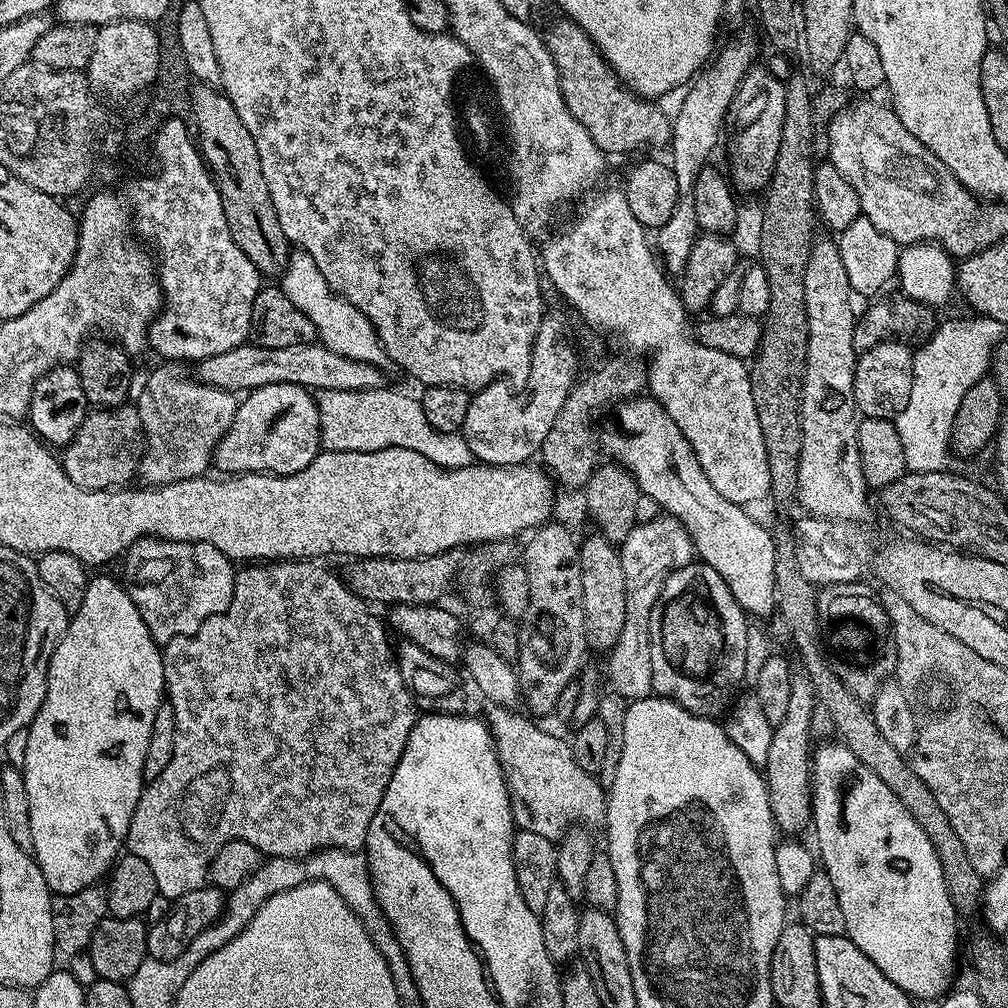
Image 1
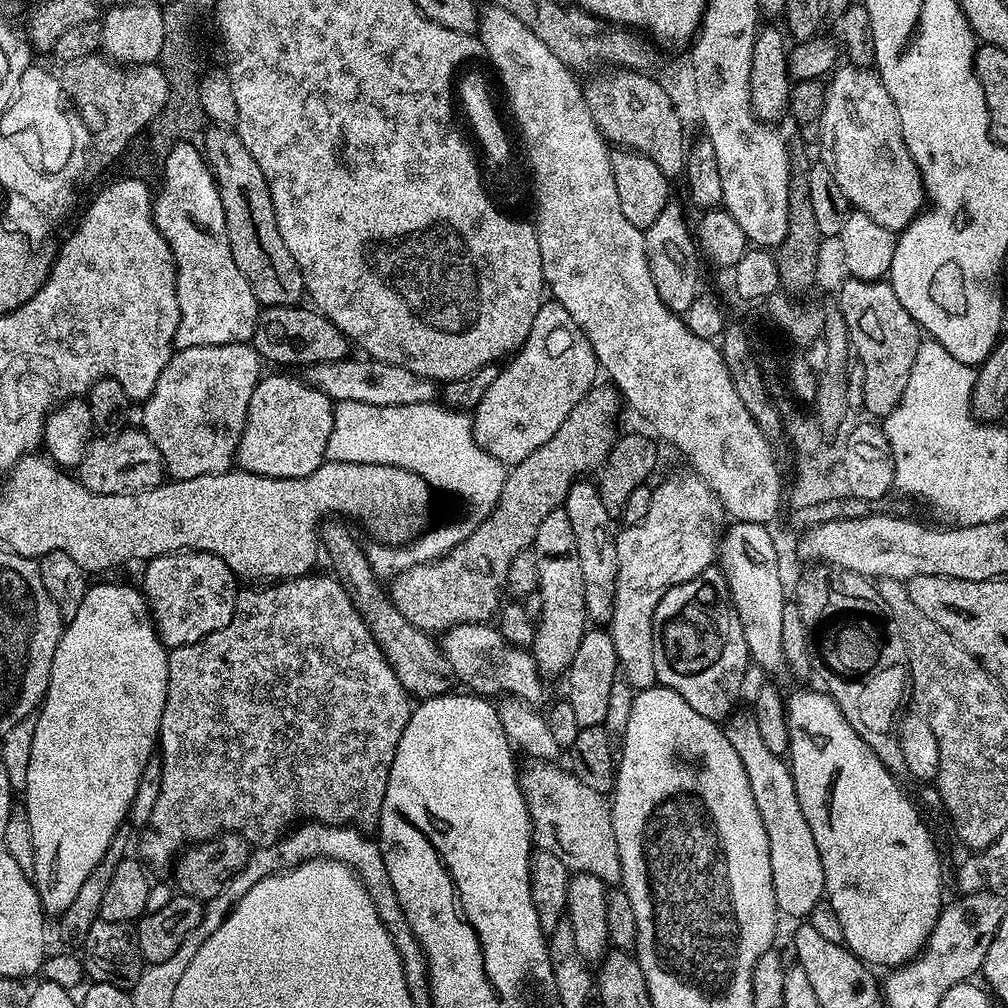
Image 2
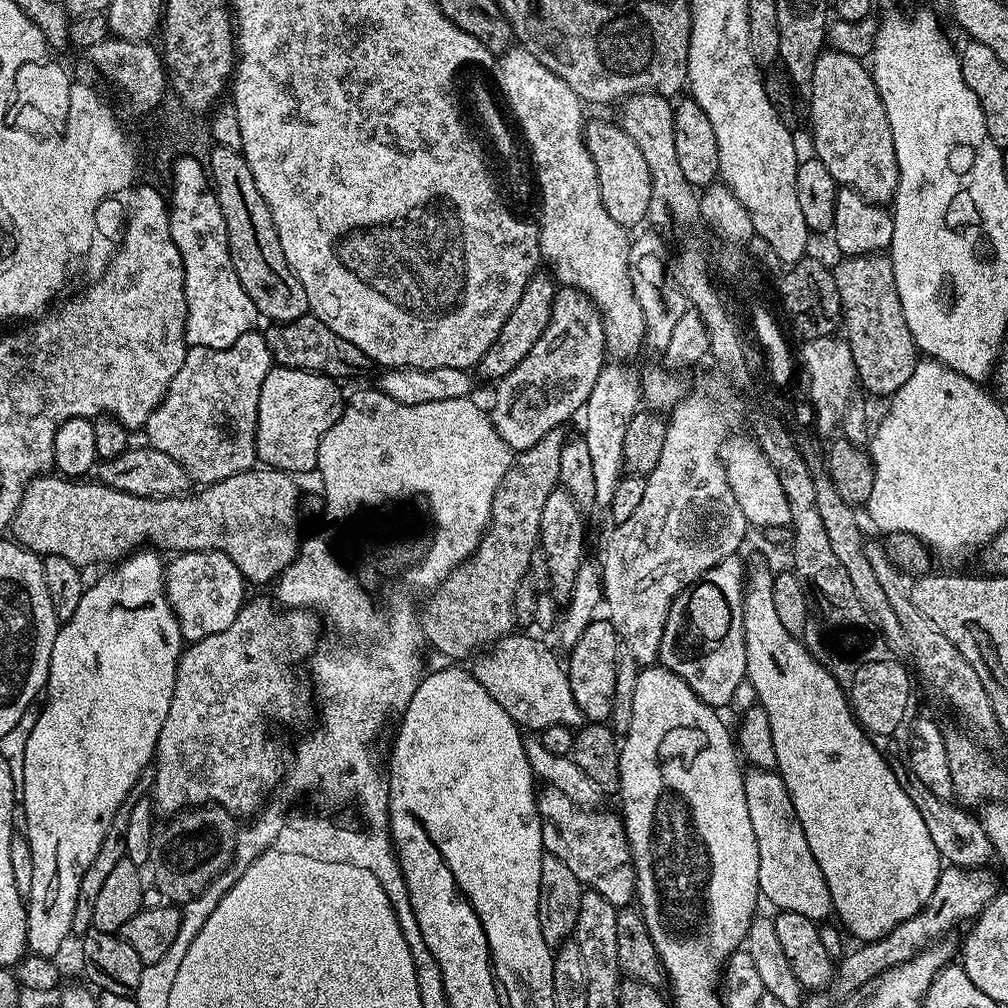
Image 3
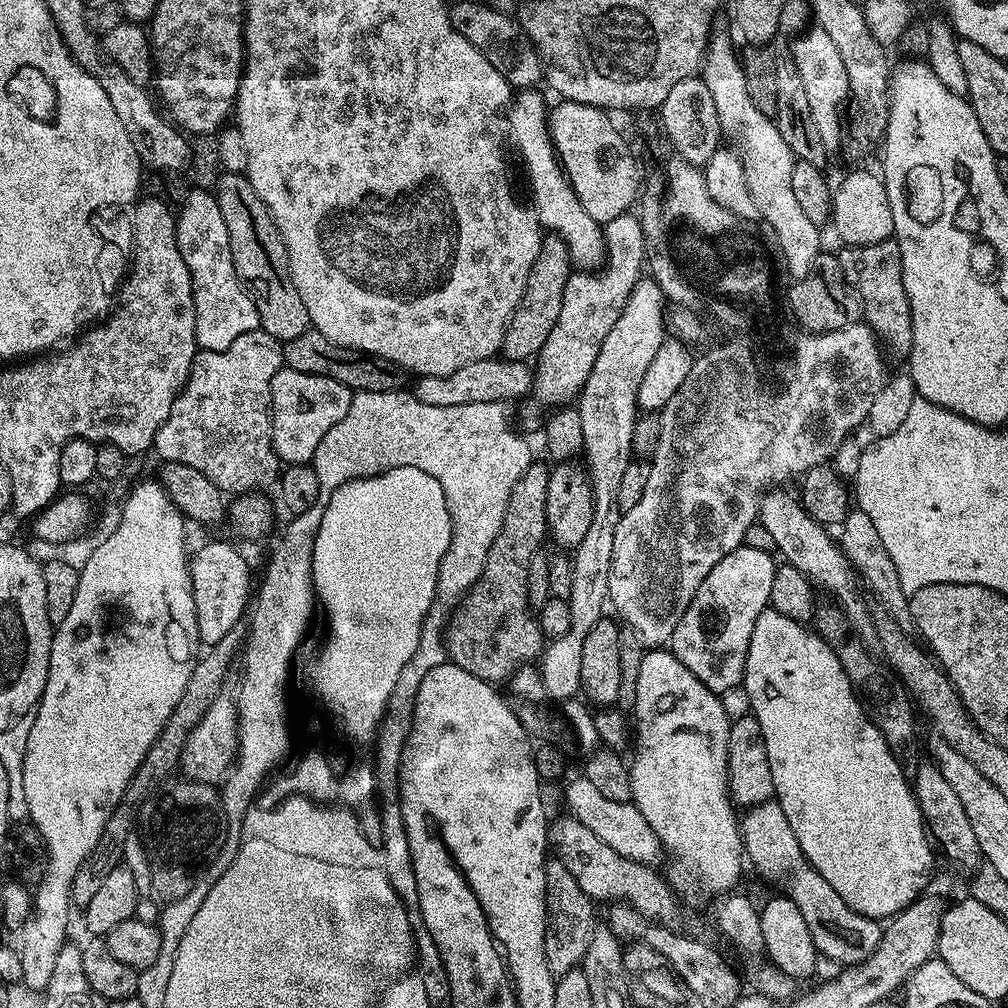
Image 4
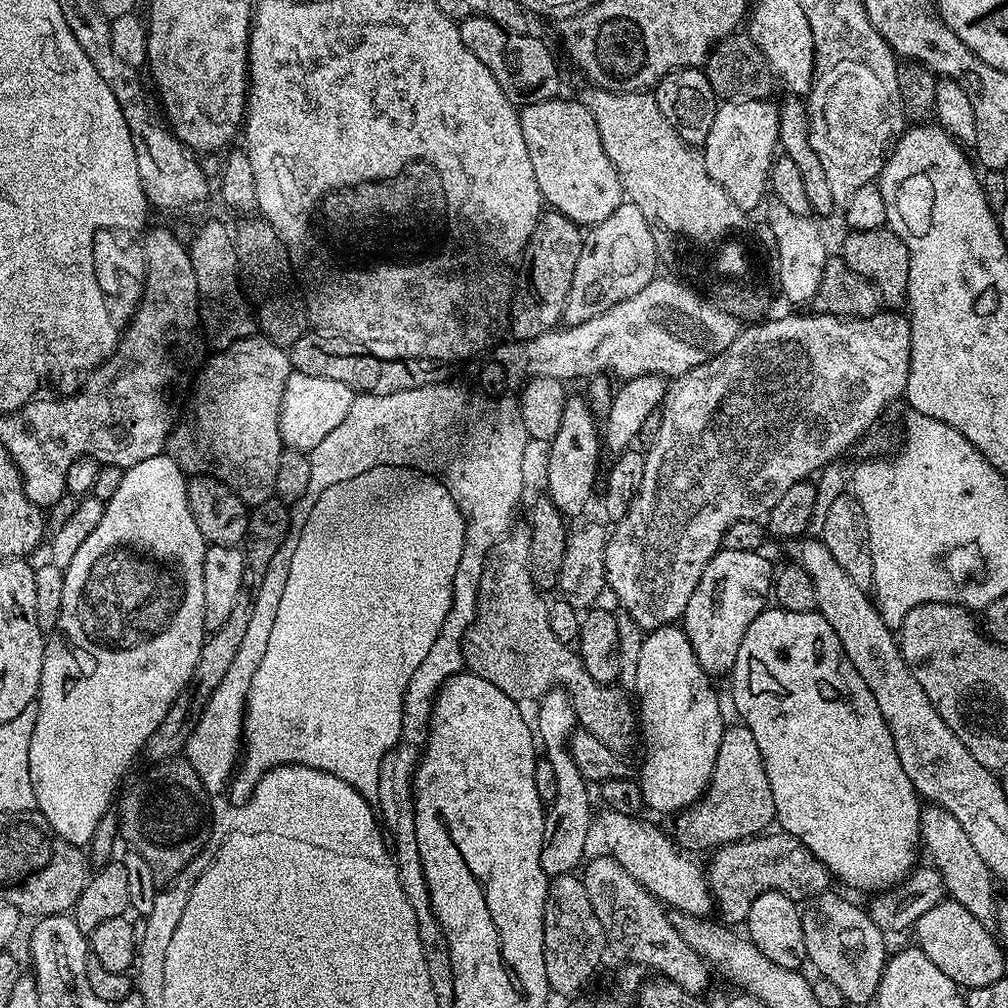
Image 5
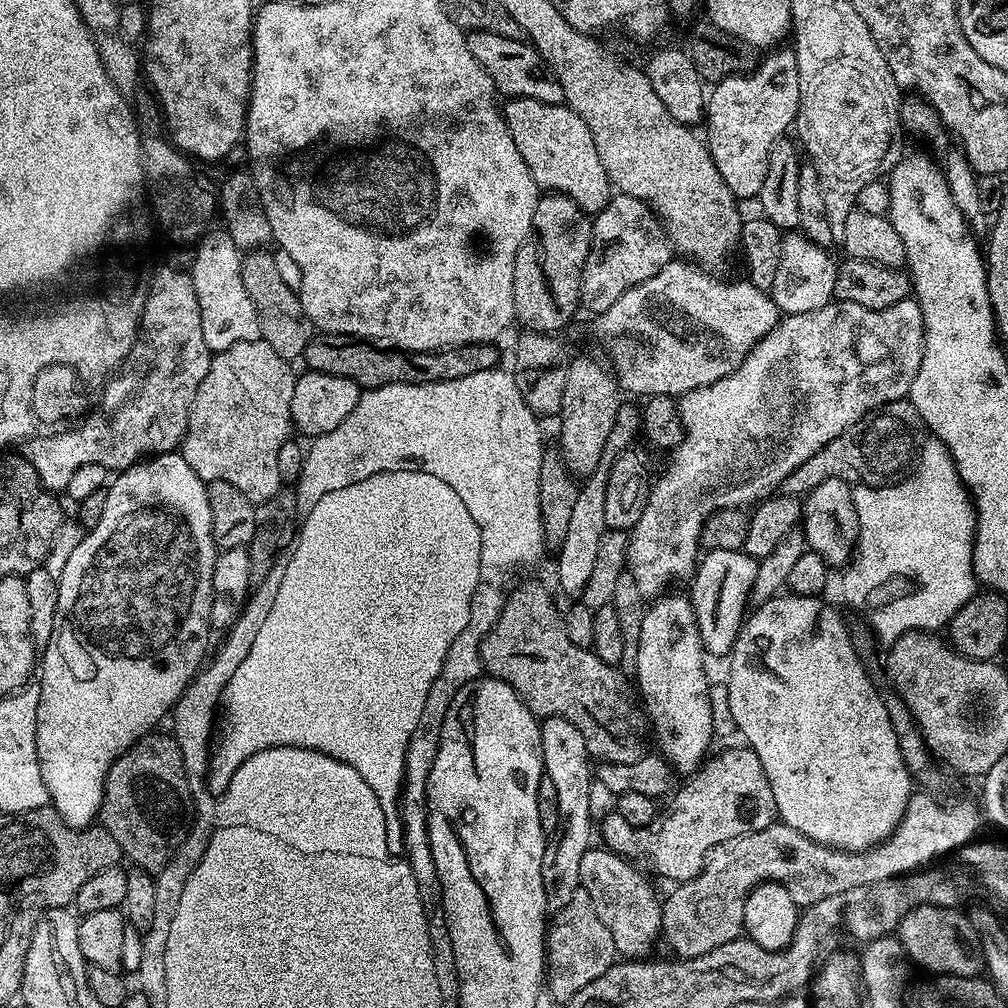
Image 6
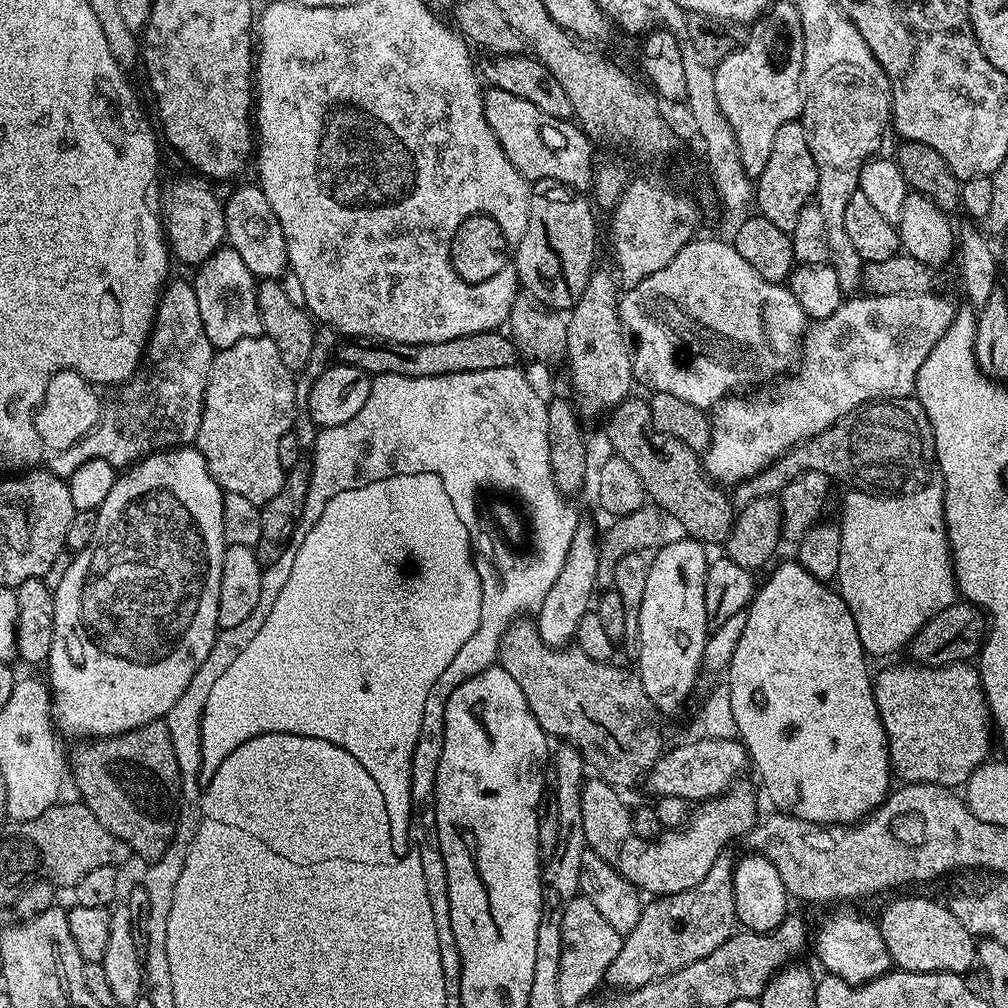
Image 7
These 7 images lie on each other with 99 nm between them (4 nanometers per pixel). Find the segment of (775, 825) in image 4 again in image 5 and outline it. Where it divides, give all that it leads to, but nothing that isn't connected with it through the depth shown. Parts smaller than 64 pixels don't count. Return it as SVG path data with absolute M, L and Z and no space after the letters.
M835 890L819 892L803 905L802 934L806 942L806 960L817 968L819 975L838 986L845 1001L851 1004L864 1004L876 995L880 976L884 972L886 951L885 933L868 917L867 911L851 904Z

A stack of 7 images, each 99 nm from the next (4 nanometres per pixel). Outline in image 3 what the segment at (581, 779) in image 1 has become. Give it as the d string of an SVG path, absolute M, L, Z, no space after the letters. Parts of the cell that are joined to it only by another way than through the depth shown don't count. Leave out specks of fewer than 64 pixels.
M547 786L539 789L536 805L542 822L545 853L562 858L585 889L602 894L617 910L629 907L636 900L636 871L623 819L610 812L584 808L566 798L562 790Z

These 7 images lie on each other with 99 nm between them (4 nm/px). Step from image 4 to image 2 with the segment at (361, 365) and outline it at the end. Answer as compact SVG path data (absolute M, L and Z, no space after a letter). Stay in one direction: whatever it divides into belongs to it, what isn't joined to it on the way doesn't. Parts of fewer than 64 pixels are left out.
M286 306L265 307L256 319L256 329L250 341L261 361L272 364L321 364L322 362L338 362L349 355L350 341L347 336L334 326L315 307Z

